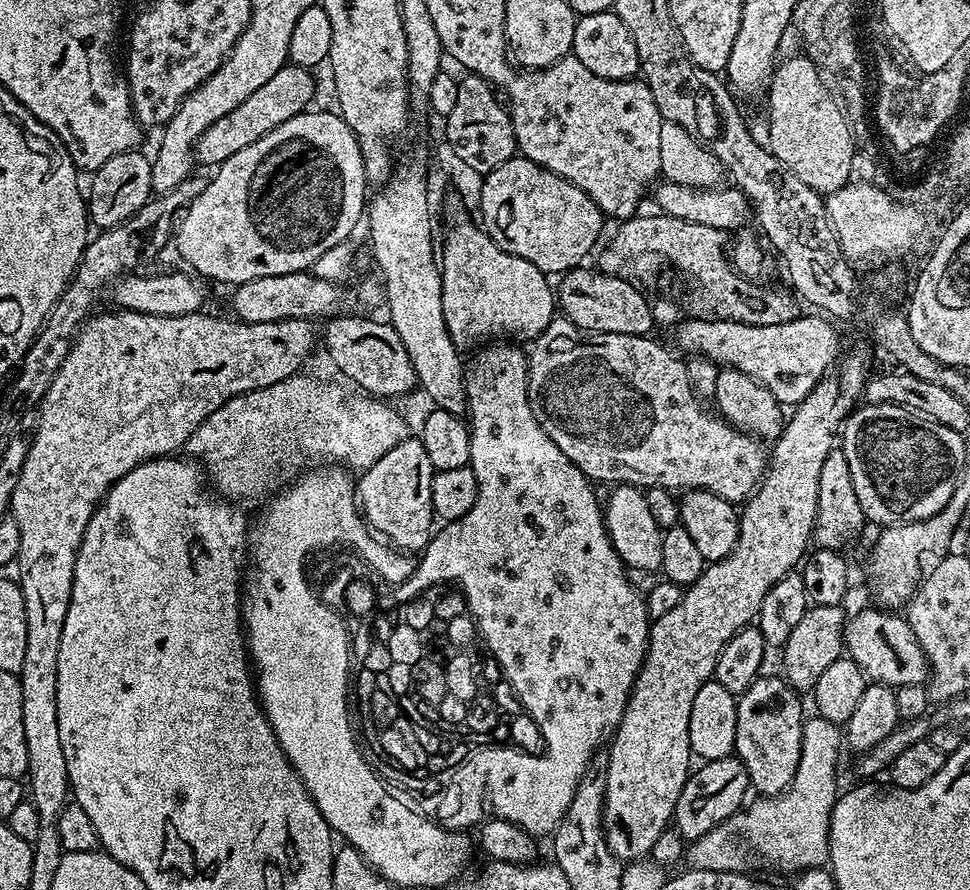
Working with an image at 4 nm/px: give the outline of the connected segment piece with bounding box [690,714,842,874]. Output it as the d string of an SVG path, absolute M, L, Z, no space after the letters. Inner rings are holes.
M812 714L805 719L804 729L802 730L802 758L798 758L798 770L792 779L792 785L781 792L778 796L760 796L756 801L749 803L746 810L741 810L735 816L725 820L724 823L719 824L714 830L710 830L702 838L691 841L690 856L692 852L691 867L701 868L702 870L718 870L719 872L743 872L747 873L748 868L755 860L765 860L768 864L773 864L776 868L781 868L784 872L795 874L797 872L805 872L807 868L822 868L828 864L828 839L830 838L830 818L832 811L836 805L836 797L838 795L838 787L836 788L836 767L840 764L840 740L842 744L842 728L841 725L830 722L826 718L822 718L818 714Z

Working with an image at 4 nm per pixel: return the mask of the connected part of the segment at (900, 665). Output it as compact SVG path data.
M879 606L864 608L847 617L844 625L844 646L847 659L864 671L869 681L898 689L911 684L924 684L930 675L928 659L914 638L914 630L903 615Z

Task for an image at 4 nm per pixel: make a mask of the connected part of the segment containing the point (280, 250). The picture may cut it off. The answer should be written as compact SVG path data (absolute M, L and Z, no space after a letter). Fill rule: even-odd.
M305 110L299 112L294 118L282 122L282 126L270 130L270 134L258 138L258 142L246 146L246 150L238 150L238 154L226 158L226 162L215 169L216 177L213 175L209 179L206 190L202 190L202 194L198 194L198 198L192 200L192 205L184 209L174 228L174 248L176 244L181 258L189 264L187 267L195 275L208 282L217 280L220 284L235 286L250 282L254 278L266 278L274 274L307 272L317 264L318 258L322 257L322 254L325 254L326 250L338 246L343 240L347 240L353 235L351 232L355 230L356 223L359 220L361 223L362 217L366 212L366 196L364 200L366 181L364 178L364 163L362 162L360 147L356 141L355 134L352 133L350 126L344 121L343 116L337 114L335 111L332 111L333 113L312 111Z

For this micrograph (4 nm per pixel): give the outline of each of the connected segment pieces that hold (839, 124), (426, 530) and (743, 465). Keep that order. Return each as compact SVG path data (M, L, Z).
M797 54L779 61L771 75L770 83L766 88L768 94L768 140L766 147L768 151L782 162L810 190L827 194L837 192L840 188L845 188L853 179L852 176L852 159L857 159L856 143L852 141L852 132L849 130L848 123L844 118L843 109L840 107L837 97L830 91L821 71L817 68L809 56Z
M418 438L403 440L394 450L386 450L372 468L359 473L360 480L358 476L356 495L365 524L391 547L408 554L423 553L434 535L430 482L434 482L436 472L426 454L426 446Z
M553 318L550 326L542 330L542 334L531 341L528 352L528 401L534 410L534 418L538 418L538 426L550 434L550 442L582 470L588 479L593 482L615 486L618 484L633 484L635 488L647 490L650 488L667 488L669 490L706 490L718 498L728 500L731 504L739 505L741 501L752 495L756 491L765 471L766 471L766 448L761 441L754 436L745 436L739 432L735 426L719 415L707 412L695 390L690 386L688 377L688 365L675 351L663 348L658 341L652 340L651 335L631 336L630 334L602 334L601 332L591 332L582 330L574 322L563 318Z

